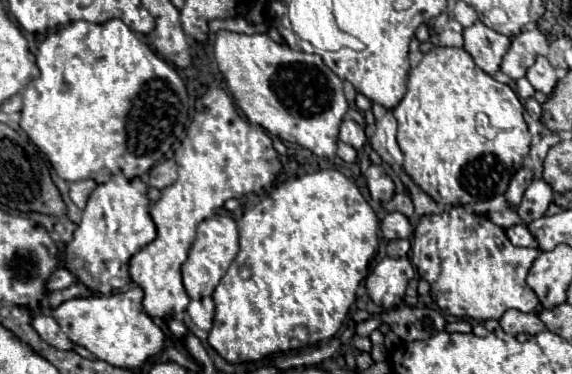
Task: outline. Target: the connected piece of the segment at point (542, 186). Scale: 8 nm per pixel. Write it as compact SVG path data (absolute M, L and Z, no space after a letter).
M534 179L530 183L530 187L526 189L524 199L518 205L518 211L516 213L526 223L530 223L530 221L534 221L534 219L538 219L538 217L542 217L546 213L546 209L552 203L552 199L554 199L552 187L544 179Z

